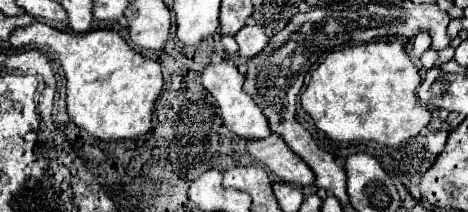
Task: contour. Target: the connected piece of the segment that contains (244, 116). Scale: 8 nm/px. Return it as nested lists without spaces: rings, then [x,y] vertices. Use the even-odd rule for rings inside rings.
[[[225,60],[221,64],[209,64],[201,74],[201,82],[213,94],[213,98],[217,100],[217,104],[221,108],[221,114],[223,114],[223,120],[225,120],[225,126],[231,132],[235,132],[237,136],[247,138],[247,140],[263,140],[263,138],[271,136],[271,128],[269,128],[267,116],[253,102],[253,98],[243,90],[245,76],[239,74],[237,66],[231,60]]]

